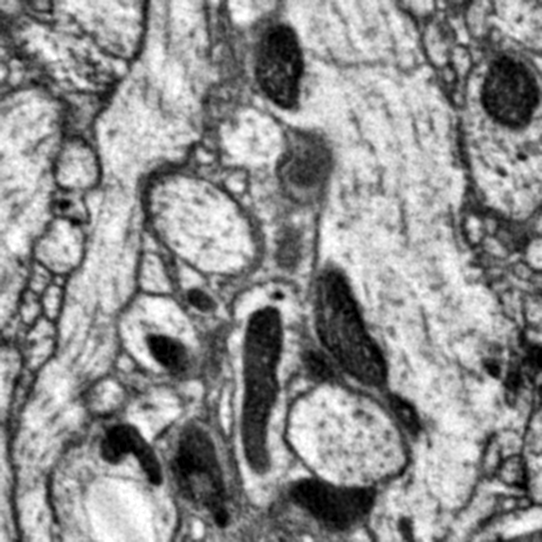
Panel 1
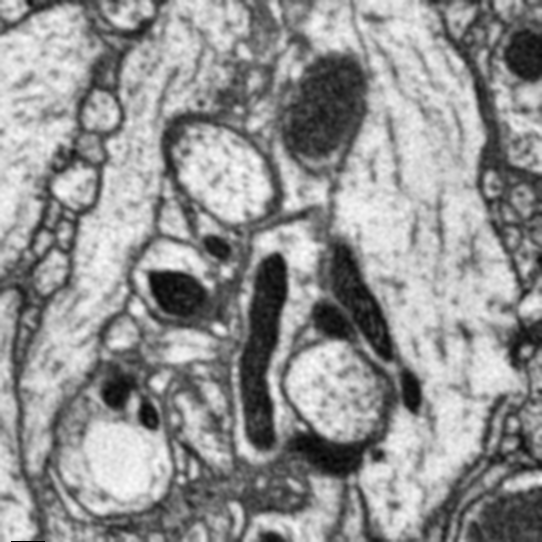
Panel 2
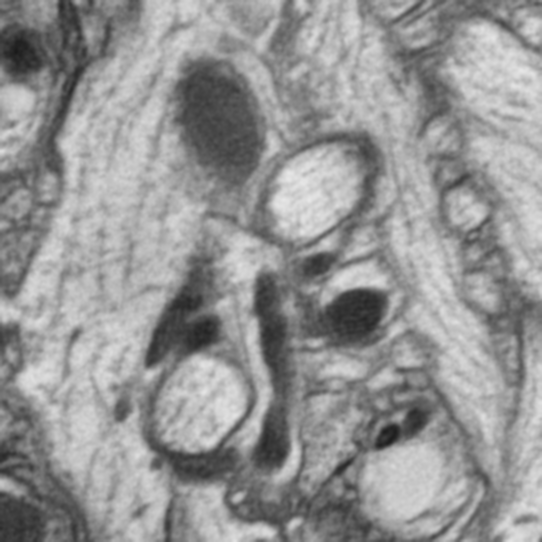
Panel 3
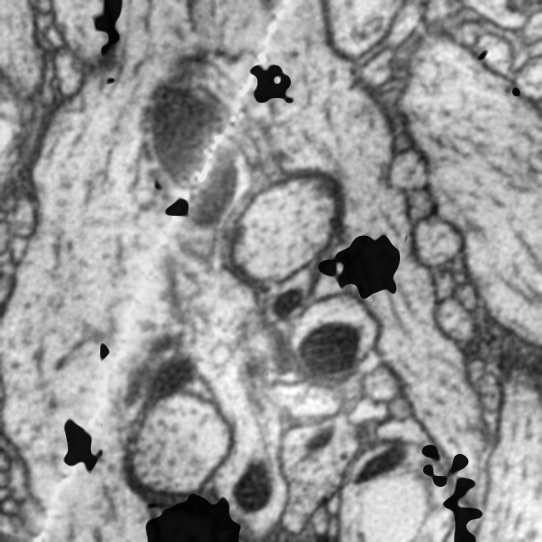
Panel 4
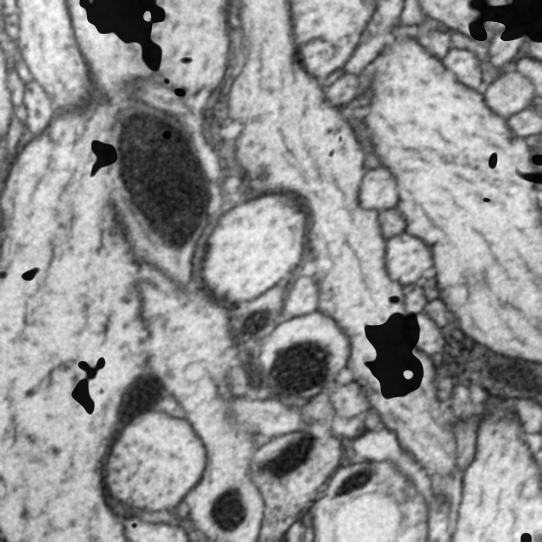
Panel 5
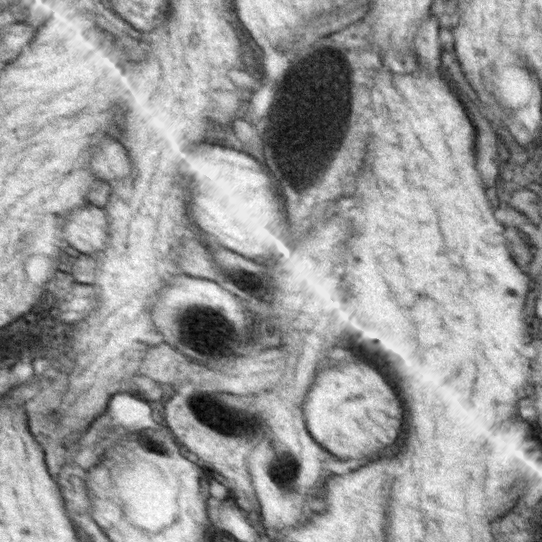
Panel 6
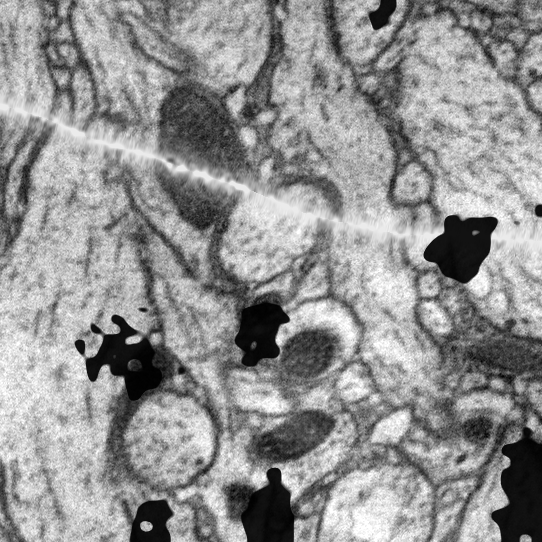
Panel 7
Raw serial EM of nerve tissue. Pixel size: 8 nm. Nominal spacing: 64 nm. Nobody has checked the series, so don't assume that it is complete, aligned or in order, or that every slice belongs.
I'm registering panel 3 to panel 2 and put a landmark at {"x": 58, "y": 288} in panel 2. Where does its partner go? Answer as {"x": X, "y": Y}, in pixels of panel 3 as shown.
{"x": 483, "y": 308}

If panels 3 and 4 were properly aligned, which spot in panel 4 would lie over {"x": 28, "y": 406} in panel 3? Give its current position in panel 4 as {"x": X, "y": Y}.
{"x": 17, "y": 439}

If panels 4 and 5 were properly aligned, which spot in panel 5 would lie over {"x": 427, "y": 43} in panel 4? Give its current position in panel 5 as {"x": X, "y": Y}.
{"x": 402, "y": 56}

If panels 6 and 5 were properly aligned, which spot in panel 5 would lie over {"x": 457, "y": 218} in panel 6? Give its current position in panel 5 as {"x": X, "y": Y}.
{"x": 21, "y": 293}

